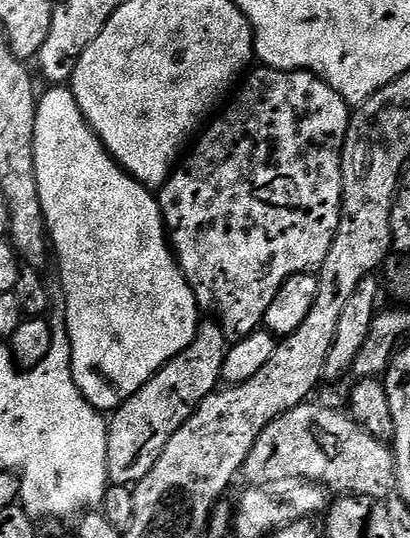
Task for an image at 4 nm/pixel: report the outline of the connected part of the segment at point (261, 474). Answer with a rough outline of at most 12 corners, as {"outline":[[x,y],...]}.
{"outline":[[308,402],[261,430],[241,476],[379,502],[390,447]]}

